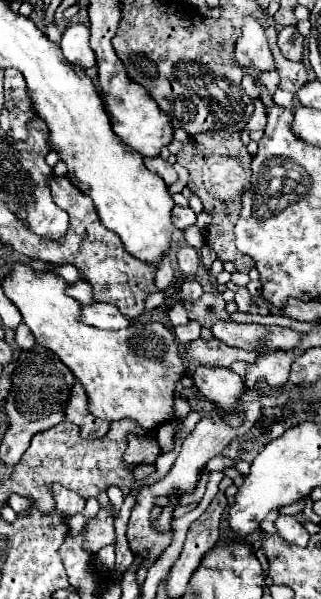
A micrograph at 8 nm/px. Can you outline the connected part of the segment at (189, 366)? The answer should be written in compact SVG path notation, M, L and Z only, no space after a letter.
M195 339L191 343L185 343L185 373L195 373L195 369L201 367L229 367L233 361L247 361L253 363L259 353L257 351L245 351L227 347L225 343L219 343L219 339L203 341Z

